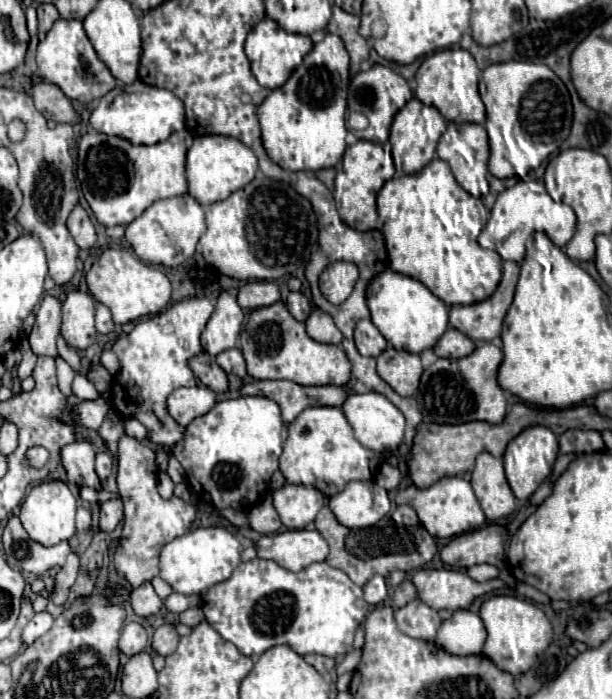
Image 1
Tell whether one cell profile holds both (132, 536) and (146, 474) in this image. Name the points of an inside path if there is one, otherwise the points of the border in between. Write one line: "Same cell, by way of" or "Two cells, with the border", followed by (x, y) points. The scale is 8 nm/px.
Same cell, by way of (135, 534)

